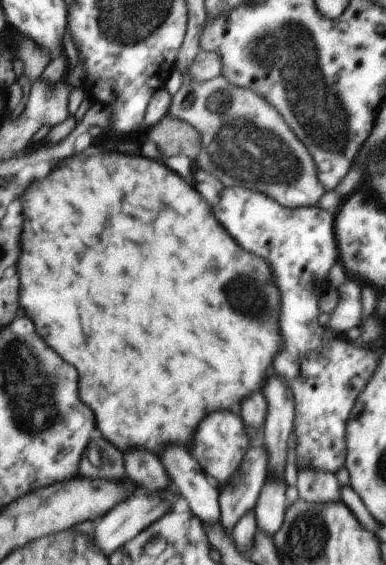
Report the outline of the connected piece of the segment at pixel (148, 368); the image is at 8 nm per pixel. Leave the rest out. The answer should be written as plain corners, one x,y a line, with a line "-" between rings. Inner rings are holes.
96,153
88,157
64,159
62,165
52,169
44,179
30,183
22,203
24,203
26,223
20,237
22,255
18,261
18,271
22,281
20,305
22,309
26,309
26,315
32,321
32,325
36,325
36,333
40,333
40,337
44,337
44,341
48,341
48,345
52,345
56,353
60,351
64,361
76,365
76,371
80,373
80,397
84,397
84,405
92,405
92,409
96,409
96,421
100,421
100,433
116,449
122,451
124,447
144,447
152,453
158,453
164,443
188,445
196,423
202,419
202,413
216,411
216,407
228,409
232,403
240,401
242,397
260,387
264,379
264,365
270,365
272,357
280,347
280,335
276,329
276,319
279,319
279,289
272,283
271,269
268,269
265,260
242,251
214,221
208,205
198,195
194,195
192,187
186,185
176,173
172,173
158,161
120,155
120,153
-
146,215
152,217
148,223
144,223

